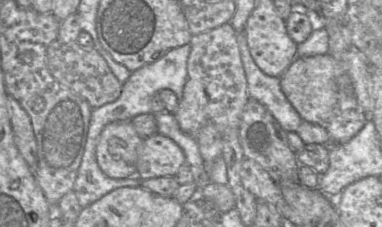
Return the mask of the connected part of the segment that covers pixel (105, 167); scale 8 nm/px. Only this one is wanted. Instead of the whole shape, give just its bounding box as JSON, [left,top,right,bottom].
[97,120,143,179]

